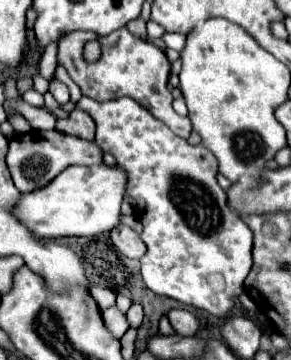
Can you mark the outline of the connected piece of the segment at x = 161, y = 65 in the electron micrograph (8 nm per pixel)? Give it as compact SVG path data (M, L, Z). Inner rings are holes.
M126 28L114 30L108 36L98 36L92 32L70 32L66 38L60 38L58 42L58 62L66 66L70 78L80 86L84 96L94 98L98 102L128 96L134 98L138 104L142 104L152 116L162 120L176 136L188 138L188 134L192 132L190 120L178 116L172 108L172 94L168 90L170 60L160 48L132 36ZM90 40L98 40L102 48L102 54L96 62L84 60L84 46Z

